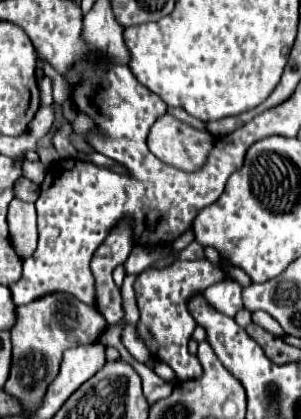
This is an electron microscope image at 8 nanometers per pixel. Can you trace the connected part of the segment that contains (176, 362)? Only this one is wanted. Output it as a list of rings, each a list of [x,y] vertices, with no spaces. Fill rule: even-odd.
[[[206,258],[204,260],[176,260],[172,266],[162,268],[162,270],[144,270],[136,284],[136,300],[138,300],[138,310],[140,310],[140,320],[136,324],[138,334],[150,346],[150,352],[170,364],[170,368],[176,372],[180,380],[188,380],[190,376],[200,376],[200,364],[196,356],[190,356],[188,352],[188,340],[192,336],[192,330],[196,328],[194,318],[190,316],[186,302],[190,298],[190,306],[194,302],[206,302],[204,294],[200,290],[206,290],[208,286],[220,282],[224,278],[224,272],[210,264]],[[198,292],[198,294],[194,294]]]

